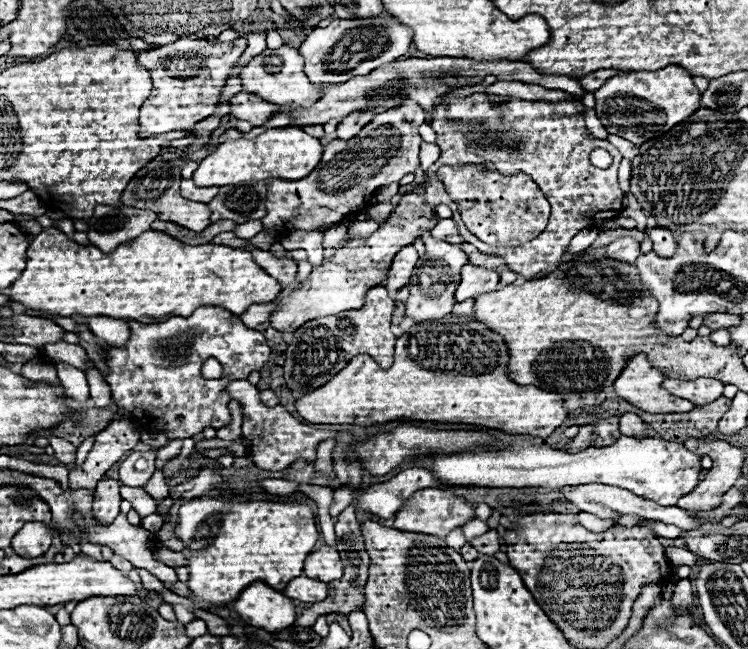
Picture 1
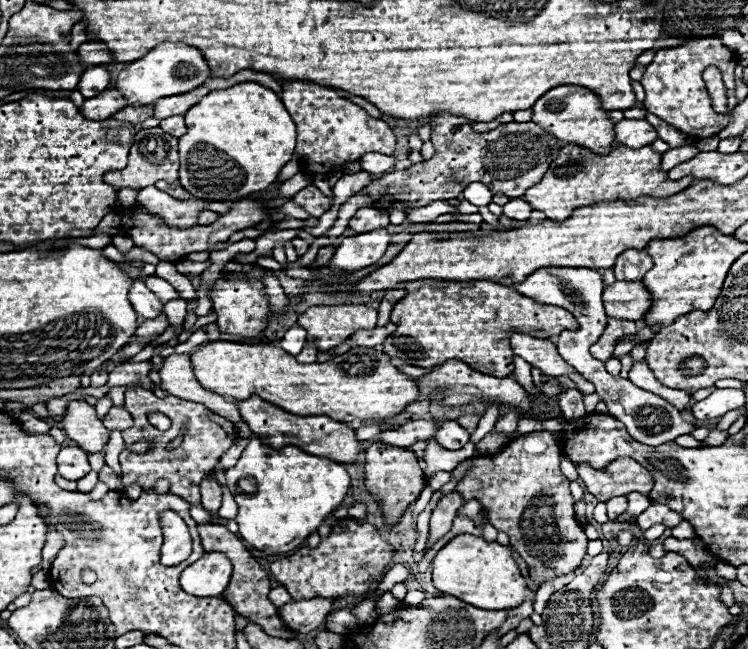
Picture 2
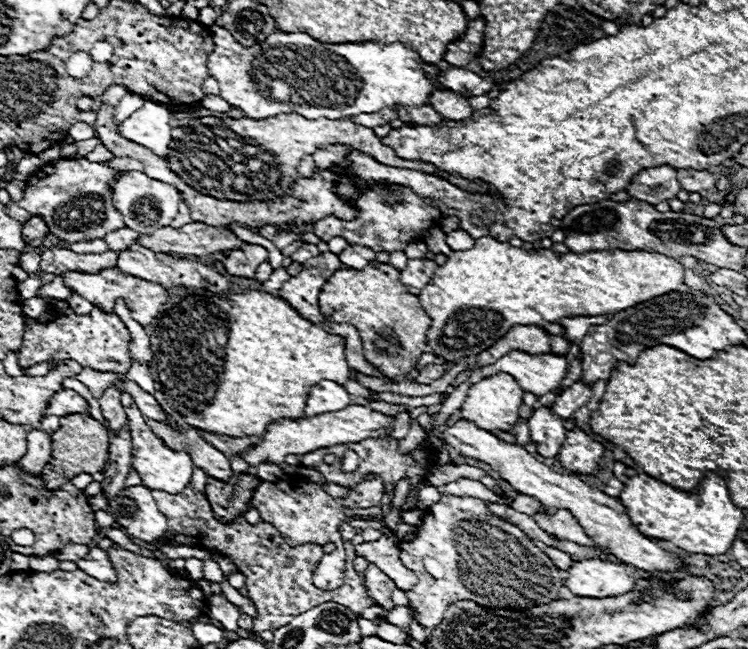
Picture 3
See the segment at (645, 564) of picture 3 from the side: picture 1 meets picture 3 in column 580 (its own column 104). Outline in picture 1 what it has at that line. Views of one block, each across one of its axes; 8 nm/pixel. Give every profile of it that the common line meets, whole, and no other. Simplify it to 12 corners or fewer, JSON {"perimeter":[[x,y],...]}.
{"perimeter":[[100,480],[92,516],[108,526],[120,512],[120,482]]}

